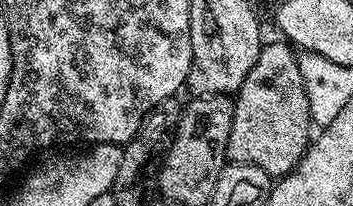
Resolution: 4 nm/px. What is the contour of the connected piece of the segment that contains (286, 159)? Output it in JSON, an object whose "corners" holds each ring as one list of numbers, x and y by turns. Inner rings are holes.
{"corners":[[266,44,262,48,251,75,247,75,243,87,237,90,233,101,231,135,227,139,227,151,225,152,226,158,232,164,259,167,271,179,280,179,291,172,299,164,301,156,311,144,308,95,300,77,298,58,295,53,292,53,294,50,288,44,285,45]]}

